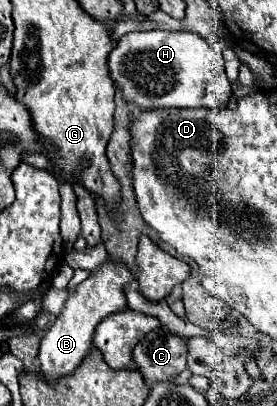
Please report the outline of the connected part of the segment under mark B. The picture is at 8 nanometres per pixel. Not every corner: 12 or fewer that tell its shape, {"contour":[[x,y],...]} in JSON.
{"contour":[[107,261],[75,291],[41,337],[45,383],[71,375],[97,323],[127,309],[133,275]]}

